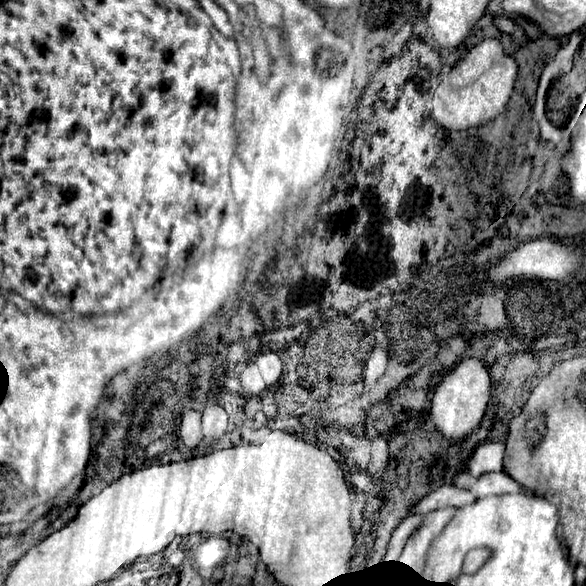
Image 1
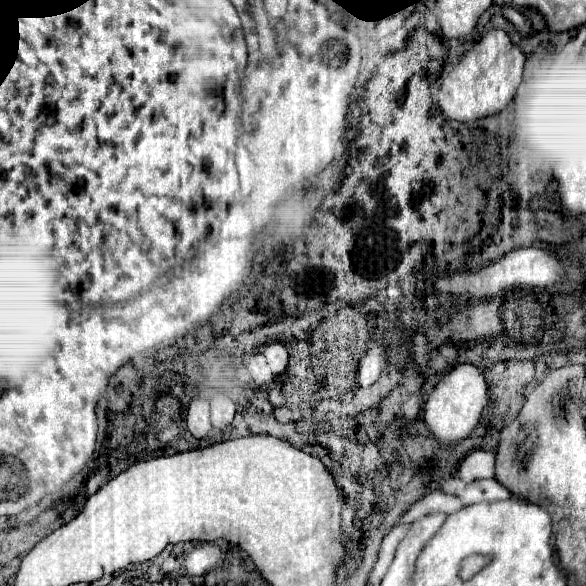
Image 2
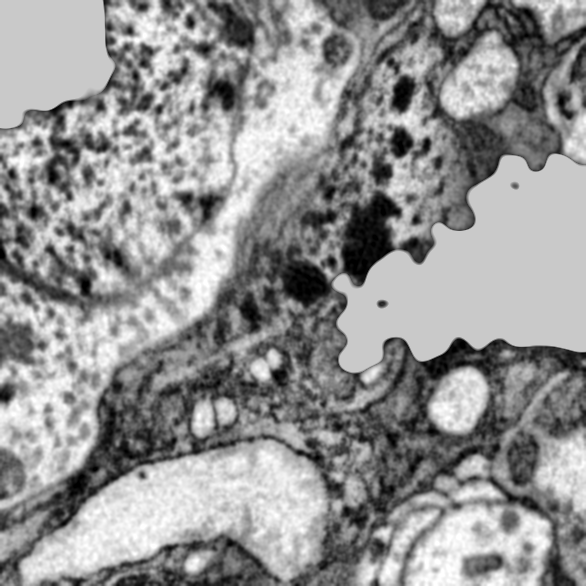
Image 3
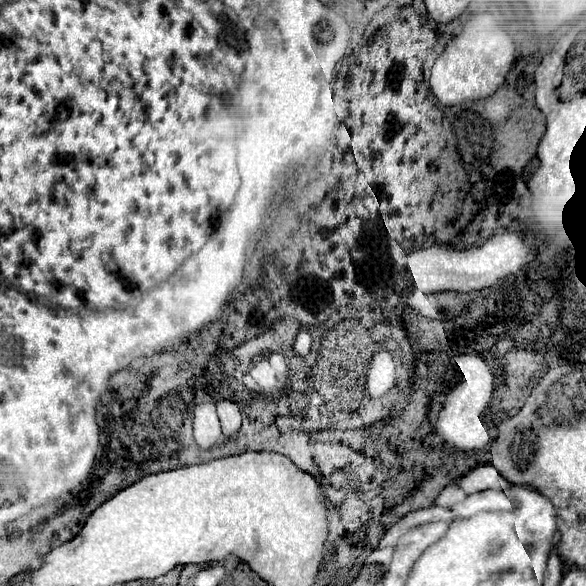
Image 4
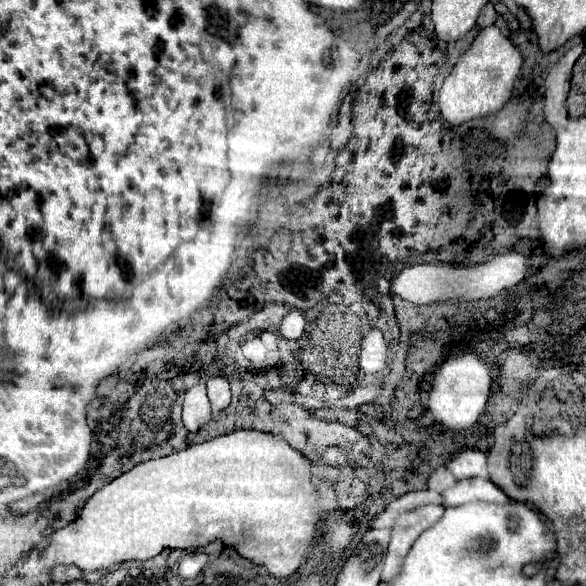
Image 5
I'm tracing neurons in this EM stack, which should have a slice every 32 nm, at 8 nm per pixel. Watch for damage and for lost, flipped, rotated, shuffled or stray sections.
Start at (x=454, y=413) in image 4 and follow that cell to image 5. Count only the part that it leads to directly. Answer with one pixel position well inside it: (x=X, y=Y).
(x=461, y=389)

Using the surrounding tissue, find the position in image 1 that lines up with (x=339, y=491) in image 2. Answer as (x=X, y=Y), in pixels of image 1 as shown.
(x=346, y=483)

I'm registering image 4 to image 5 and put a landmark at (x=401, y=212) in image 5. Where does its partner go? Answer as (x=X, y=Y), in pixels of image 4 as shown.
(x=397, y=190)

